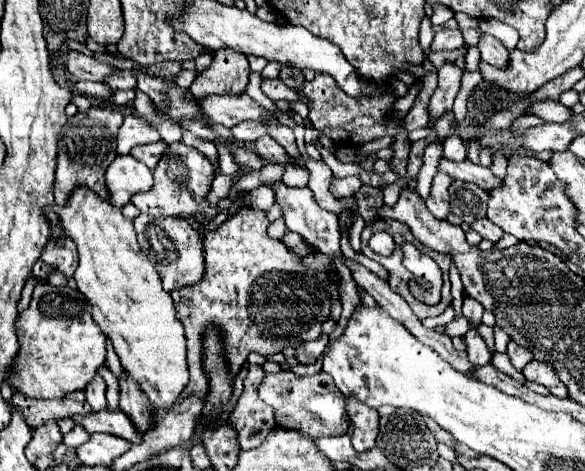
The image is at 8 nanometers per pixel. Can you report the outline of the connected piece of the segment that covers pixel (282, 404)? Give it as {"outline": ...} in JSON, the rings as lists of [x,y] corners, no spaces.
{"outline":[[[280,371],[276,375],[266,375],[264,383],[260,385],[260,399],[276,409],[276,423],[284,429],[296,429],[306,433],[312,439],[330,437],[330,435],[346,435],[348,421],[346,421],[346,399],[336,389],[332,377],[320,371],[312,377],[298,377],[292,371]]]}

